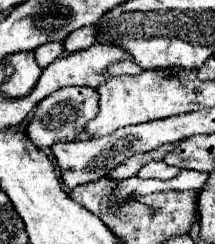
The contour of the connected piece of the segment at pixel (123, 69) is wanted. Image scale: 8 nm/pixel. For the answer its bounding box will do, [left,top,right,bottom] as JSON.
[109,61,143,75]

